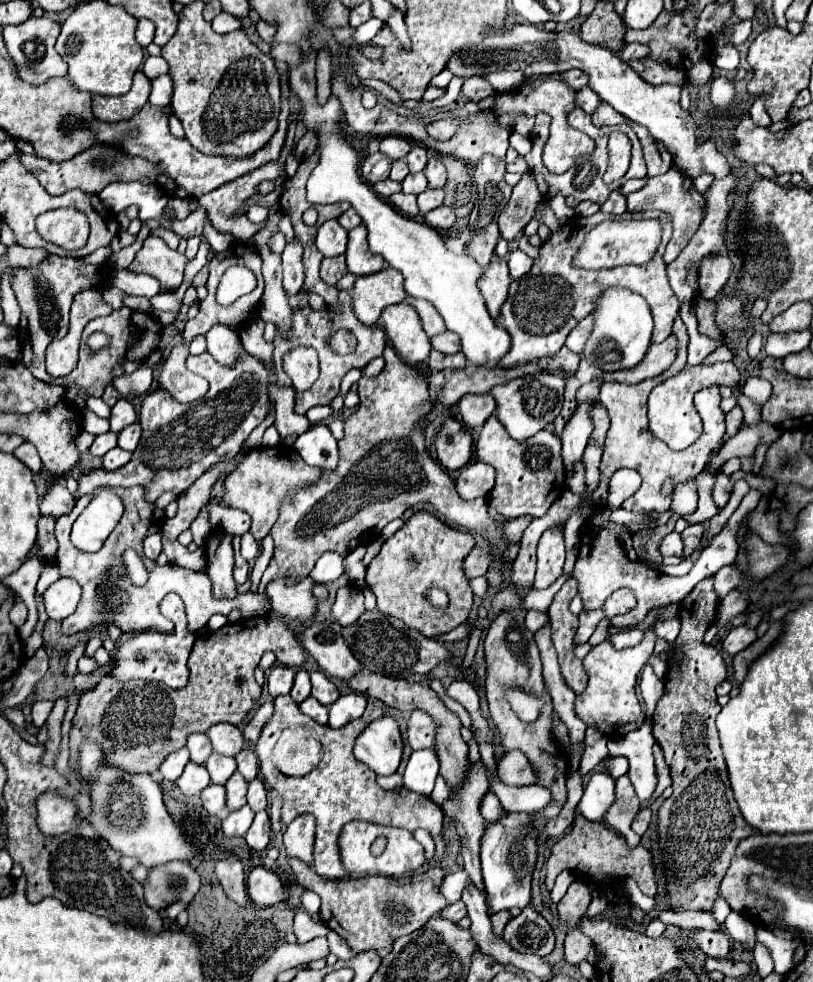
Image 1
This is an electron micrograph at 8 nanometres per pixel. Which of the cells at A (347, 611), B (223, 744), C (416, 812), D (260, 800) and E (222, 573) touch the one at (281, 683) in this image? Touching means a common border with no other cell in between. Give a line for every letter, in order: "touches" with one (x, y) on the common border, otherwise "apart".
A: apart
B: apart
C: touches (280, 694)
D: apart
E: apart

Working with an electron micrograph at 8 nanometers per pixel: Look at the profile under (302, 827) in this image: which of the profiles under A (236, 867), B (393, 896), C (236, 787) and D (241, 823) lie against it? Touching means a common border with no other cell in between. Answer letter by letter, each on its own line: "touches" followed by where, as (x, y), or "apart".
A: apart
B: touches (300, 859)
C: apart
D: apart

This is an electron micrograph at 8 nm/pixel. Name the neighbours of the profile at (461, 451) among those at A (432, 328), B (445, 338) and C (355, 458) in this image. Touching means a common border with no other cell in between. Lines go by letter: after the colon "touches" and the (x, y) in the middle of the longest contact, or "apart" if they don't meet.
A: apart
B: apart
C: touches (442, 466)

